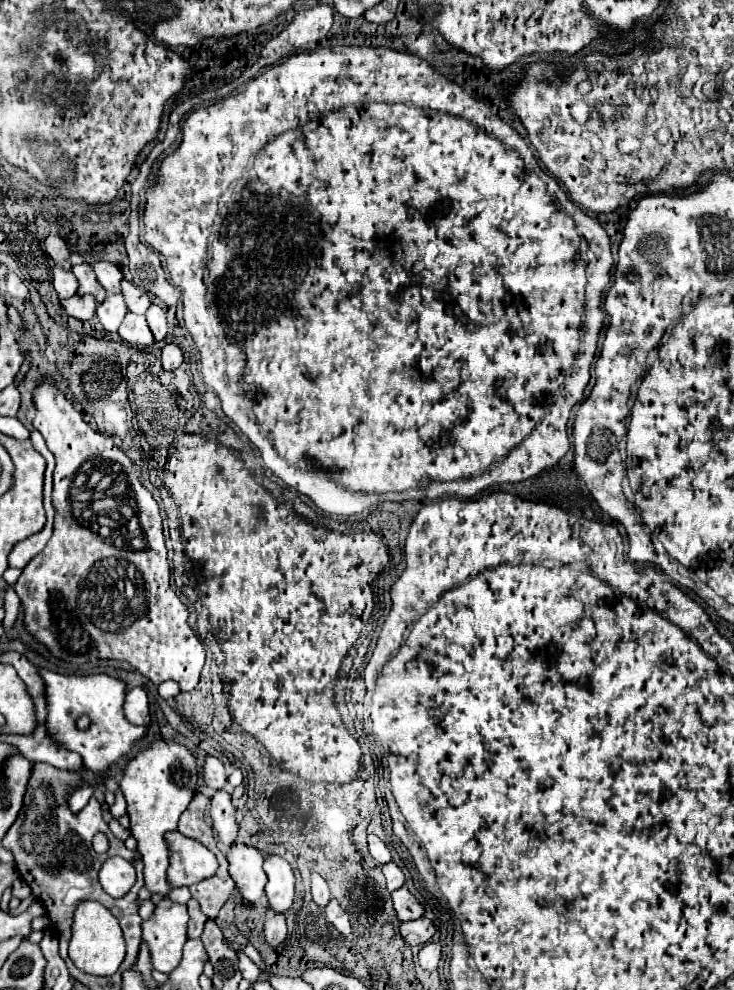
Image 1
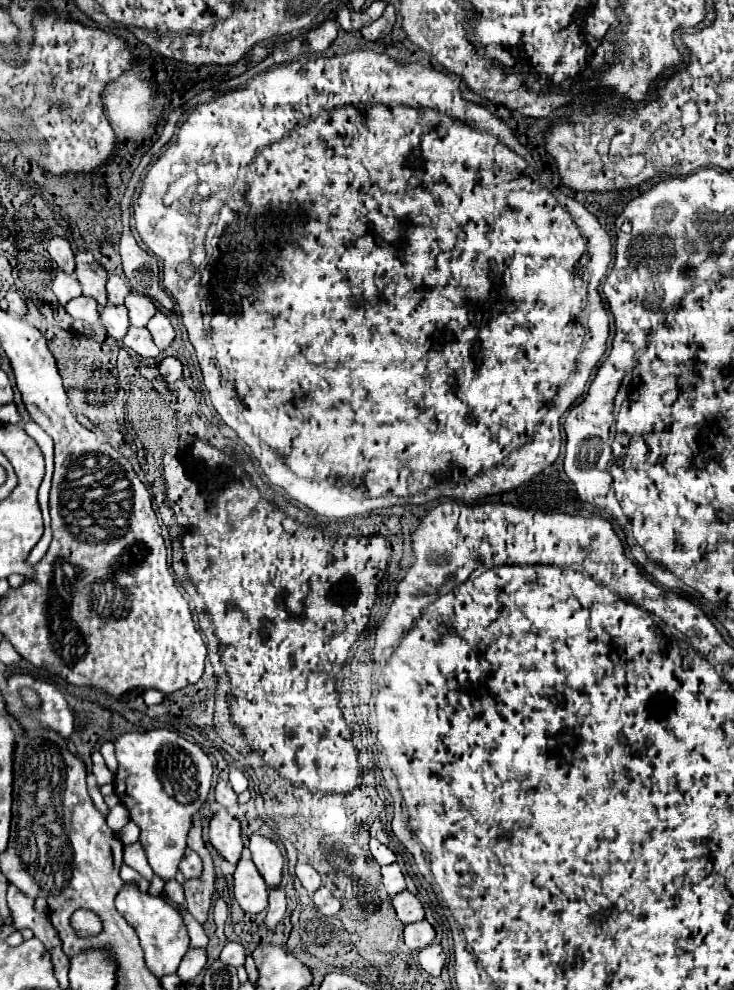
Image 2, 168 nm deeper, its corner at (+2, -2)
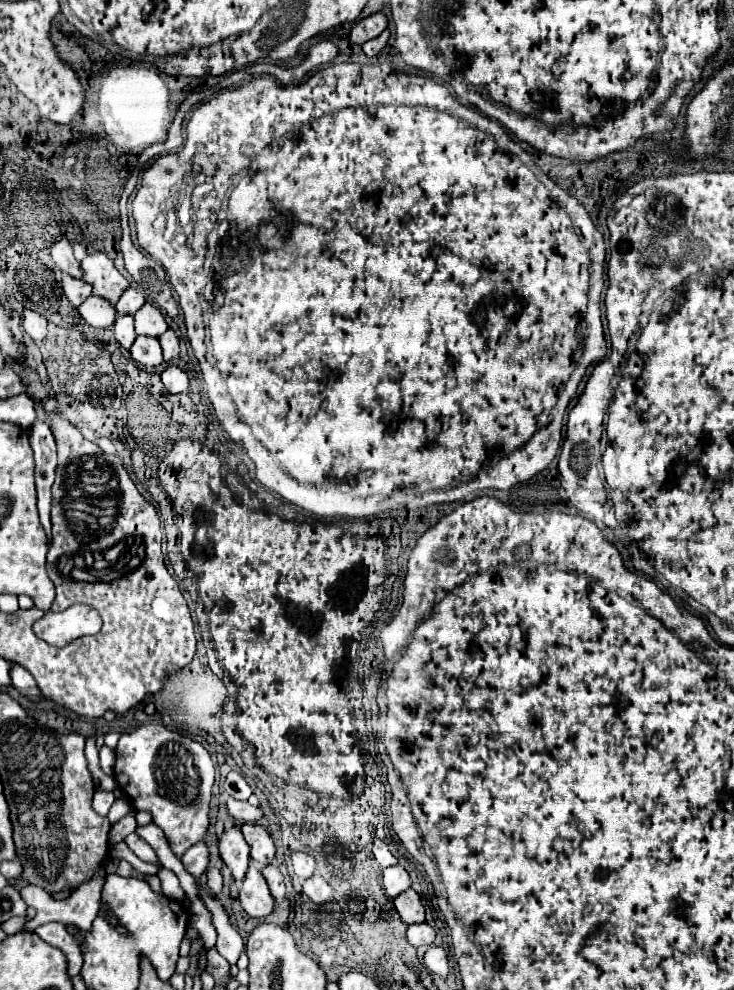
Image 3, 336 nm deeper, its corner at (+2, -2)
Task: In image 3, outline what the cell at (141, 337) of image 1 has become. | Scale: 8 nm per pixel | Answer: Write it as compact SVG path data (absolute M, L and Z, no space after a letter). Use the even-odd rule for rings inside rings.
M136 337L130 355L136 363L144 367L158 367L162 363L162 347L154 337Z

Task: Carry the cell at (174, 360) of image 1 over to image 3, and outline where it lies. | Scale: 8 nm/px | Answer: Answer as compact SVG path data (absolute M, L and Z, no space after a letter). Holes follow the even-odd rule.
M176 365L166 367L166 371L162 373L162 383L170 393L176 393L176 395L178 393L188 393L188 387L190 387L188 375Z

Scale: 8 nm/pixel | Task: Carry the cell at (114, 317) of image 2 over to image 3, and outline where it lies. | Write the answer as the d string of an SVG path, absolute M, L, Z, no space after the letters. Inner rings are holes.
M118 315L116 323L114 323L114 337L116 341L124 347L124 349L130 349L134 339L136 339L136 333L134 333L134 317L132 315Z

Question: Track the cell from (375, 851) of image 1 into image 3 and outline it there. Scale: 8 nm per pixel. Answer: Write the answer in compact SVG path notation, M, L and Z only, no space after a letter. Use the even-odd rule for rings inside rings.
M374 839L374 857L376 857L376 861L382 865L382 867L390 867L390 865L396 865L398 861L396 861L396 857L390 853L390 849L388 849L388 845L384 843L384 841L380 841L380 839Z

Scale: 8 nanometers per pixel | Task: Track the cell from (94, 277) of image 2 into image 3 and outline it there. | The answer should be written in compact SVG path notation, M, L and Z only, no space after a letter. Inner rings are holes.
M92 253L82 261L84 281L94 287L94 293L108 299L112 305L118 303L124 289L130 287L130 281L120 275L114 261L104 253Z

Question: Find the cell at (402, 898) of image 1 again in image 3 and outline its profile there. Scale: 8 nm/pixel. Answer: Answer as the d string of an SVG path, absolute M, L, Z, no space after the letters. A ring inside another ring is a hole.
M408 889L404 893L400 893L396 899L394 899L394 907L400 915L400 919L408 925L412 923L424 923L424 907L420 903L420 897L414 889Z

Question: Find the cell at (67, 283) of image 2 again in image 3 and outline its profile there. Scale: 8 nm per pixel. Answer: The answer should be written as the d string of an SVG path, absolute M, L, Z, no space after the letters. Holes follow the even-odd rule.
M64 275L64 277L62 277L62 289L64 289L68 301L70 301L74 307L78 307L80 303L84 303L84 299L88 299L88 297L92 295L92 287L90 287L86 281L74 279L74 277L70 277L70 275Z

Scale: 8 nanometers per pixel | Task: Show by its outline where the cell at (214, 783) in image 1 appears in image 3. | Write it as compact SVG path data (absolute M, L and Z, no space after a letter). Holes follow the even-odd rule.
M228 799L228 811L230 811L230 815L234 817L234 819L238 819L238 821L258 821L258 819L262 819L264 817L264 813L262 813L262 809L258 809L258 807L252 807L250 803L246 803L246 801L236 801L236 799Z

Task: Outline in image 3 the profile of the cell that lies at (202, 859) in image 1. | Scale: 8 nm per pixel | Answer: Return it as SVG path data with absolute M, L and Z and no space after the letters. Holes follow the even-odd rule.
M204 841L192 845L184 855L182 855L182 863L184 863L184 869L194 875L196 879L206 871L208 863L210 863L210 853L208 853L208 847Z

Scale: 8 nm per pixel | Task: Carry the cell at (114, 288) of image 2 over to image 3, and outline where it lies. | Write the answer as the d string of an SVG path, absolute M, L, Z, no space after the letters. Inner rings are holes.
M130 287L130 289L124 291L120 301L116 303L116 309L122 315L134 315L144 303L146 303L146 299L142 297L142 293L138 293L134 287Z

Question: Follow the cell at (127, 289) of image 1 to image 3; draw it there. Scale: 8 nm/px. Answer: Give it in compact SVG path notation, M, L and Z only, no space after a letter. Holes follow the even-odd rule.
M146 303L138 313L136 313L136 333L138 335L146 335L146 337L160 337L166 329L168 323L164 319L164 315L160 313L158 307L154 307L152 303Z

